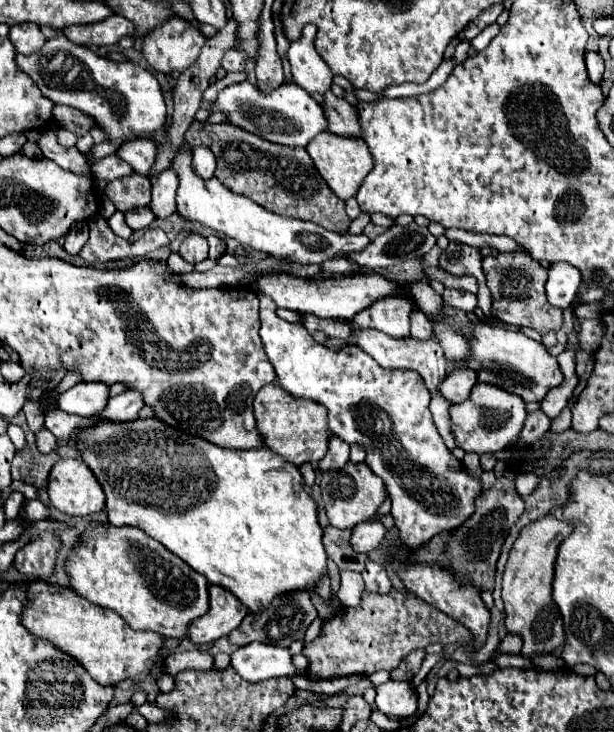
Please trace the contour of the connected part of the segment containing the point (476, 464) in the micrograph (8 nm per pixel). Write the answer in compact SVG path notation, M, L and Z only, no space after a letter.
M466 453L466 455L464 455L464 463L466 463L466 467L468 467L476 477L480 477L480 475L482 475L480 455L478 455L478 453Z

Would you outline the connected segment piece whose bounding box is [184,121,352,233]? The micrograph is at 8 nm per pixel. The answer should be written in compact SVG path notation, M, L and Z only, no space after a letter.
M194 121L184 139L190 147L206 145L216 155L216 177L226 189L252 199L276 215L312 221L334 233L348 233L352 219L344 211L344 201L330 191L306 149L282 147L266 139L258 139L258 135L242 131L230 123L212 125Z

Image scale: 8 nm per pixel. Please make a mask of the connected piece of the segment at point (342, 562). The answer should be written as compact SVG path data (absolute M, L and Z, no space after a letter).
M328 525L324 531L324 549L326 549L328 557L338 565L338 569L362 571L368 555L356 553L350 547L348 539L350 539L350 531L340 531L340 529L334 529L332 525Z

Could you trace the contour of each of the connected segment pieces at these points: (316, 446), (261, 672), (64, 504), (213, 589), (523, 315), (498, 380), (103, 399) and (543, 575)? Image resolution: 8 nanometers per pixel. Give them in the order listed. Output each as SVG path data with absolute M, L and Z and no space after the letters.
M270 383L256 393L254 415L266 447L294 465L302 465L306 461L316 465L326 455L330 429L326 423L326 407L322 407L322 403L314 403L312 399L294 399L294 395L286 395L278 383Z
M250 643L240 647L238 651L232 653L230 665L250 683L282 675L308 677L306 669L298 673L298 669L292 663L288 647L274 647L268 643Z
M60 459L48 477L52 507L66 515L86 517L104 509L102 485L82 459Z
M210 585L210 611L190 625L188 637L196 645L212 643L236 629L246 613L246 607L242 607L242 603L238 603L230 591L218 585Z
M512 251L512 253L498 253L494 257L492 255L484 257L482 267L488 279L486 285L492 291L492 313L500 321L520 327L532 327L542 335L546 335L548 331L558 331L562 327L562 311L550 307L546 299L544 285L548 269L542 263L530 259L522 251Z
M472 323L470 333L470 359L462 367L476 371L480 383L492 383L504 387L510 393L520 395L526 403L542 401L546 393L562 383L562 371L542 343L532 341L520 331L492 327L488 323Z
M78 383L58 397L58 407L66 413L90 417L106 407L108 391L110 387L104 383Z
M552 513L542 519L532 521L520 531L516 539L502 581L502 599L506 611L506 629L510 633L518 633L524 639L522 655L532 657L534 653L550 653L556 647L564 645L564 627L562 613L558 611L552 599L552 579L554 579L554 561L558 553L558 545L572 533L572 525L568 521L556 519Z

